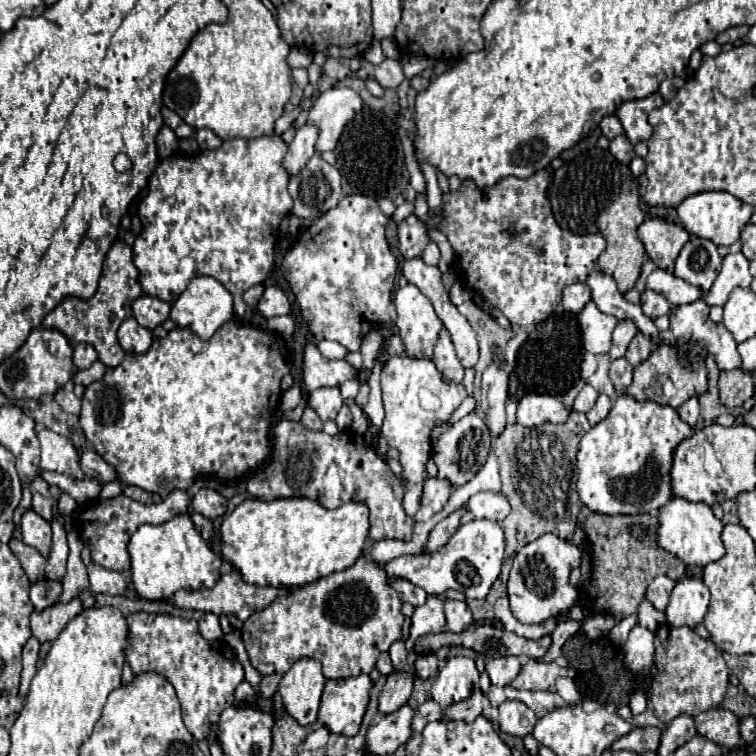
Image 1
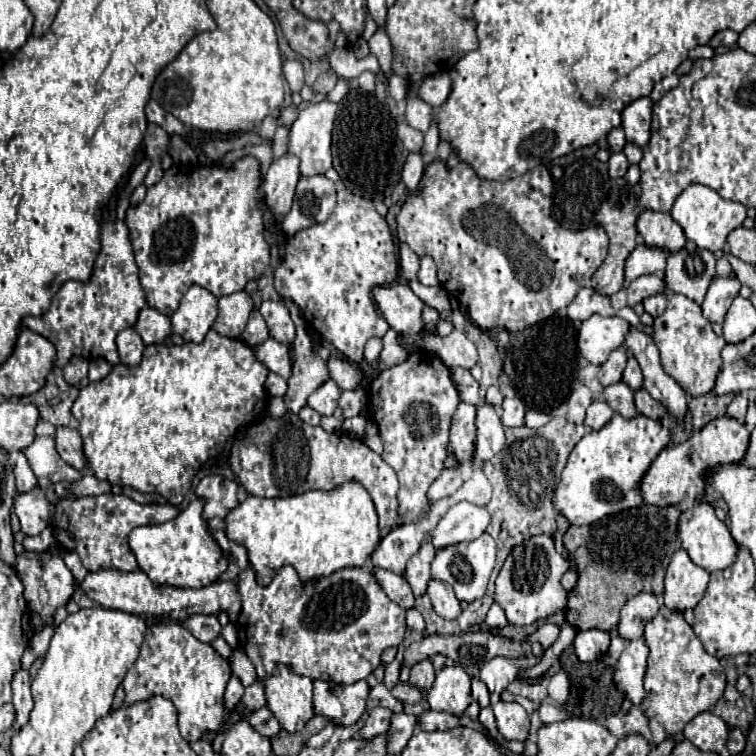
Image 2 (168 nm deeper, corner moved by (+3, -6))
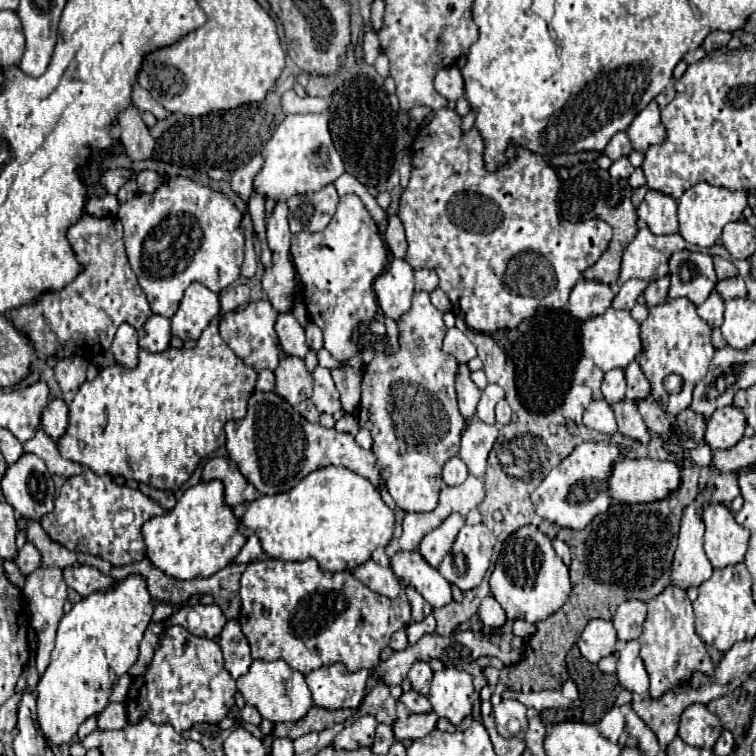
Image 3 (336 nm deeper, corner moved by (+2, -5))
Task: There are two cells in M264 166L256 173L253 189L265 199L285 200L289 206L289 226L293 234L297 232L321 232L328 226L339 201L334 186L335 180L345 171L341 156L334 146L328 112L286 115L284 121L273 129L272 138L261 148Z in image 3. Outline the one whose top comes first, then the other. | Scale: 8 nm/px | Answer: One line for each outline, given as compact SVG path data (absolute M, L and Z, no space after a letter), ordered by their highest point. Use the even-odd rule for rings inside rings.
M328 112L286 115L284 121L273 129L272 138L261 148L264 155L264 166L256 173L253 189L257 190L265 199L288 200L295 194L316 192L324 186L334 183L345 171L341 156L334 146Z
M333 183L324 186L316 192L305 192L303 194L295 194L288 198L285 202L289 206L289 226L293 234L297 232L321 232L328 226L339 201L339 195Z

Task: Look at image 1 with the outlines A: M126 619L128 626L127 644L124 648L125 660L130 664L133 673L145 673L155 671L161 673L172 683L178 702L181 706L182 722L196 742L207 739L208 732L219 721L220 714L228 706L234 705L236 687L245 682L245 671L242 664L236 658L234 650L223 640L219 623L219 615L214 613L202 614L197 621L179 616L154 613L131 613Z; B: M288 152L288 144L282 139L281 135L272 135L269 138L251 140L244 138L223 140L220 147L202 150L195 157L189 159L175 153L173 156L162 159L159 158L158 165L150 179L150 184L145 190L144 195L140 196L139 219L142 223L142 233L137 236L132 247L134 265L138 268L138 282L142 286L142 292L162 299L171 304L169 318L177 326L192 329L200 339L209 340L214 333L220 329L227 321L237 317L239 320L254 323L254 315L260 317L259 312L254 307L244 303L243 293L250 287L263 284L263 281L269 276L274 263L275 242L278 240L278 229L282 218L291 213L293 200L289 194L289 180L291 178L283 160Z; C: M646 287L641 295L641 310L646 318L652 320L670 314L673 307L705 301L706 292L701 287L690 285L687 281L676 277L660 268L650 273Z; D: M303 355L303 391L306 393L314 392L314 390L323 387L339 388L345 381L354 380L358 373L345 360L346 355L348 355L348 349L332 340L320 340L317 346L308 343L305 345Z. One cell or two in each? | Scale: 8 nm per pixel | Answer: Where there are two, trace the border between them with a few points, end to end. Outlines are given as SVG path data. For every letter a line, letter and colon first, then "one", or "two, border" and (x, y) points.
A: two, border (197, 621), (199, 634), (203, 638), (207, 640), (222, 640)
B: two, border (171, 304), (196, 276), (208, 275), (213, 276), (231, 294), (232, 308), (236, 316)
C: two, border (647, 288), (659, 292), (674, 306)
D: two, border (317, 346), (328, 358), (344, 359)

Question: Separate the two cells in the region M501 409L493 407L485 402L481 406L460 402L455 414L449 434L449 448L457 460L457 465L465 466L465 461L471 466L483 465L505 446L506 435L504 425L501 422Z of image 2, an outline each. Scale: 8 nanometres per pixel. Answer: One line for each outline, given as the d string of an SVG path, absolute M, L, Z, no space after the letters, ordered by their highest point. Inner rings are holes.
M460 402L455 414L449 434L449 448L457 460L457 465L471 464L475 452L477 406L467 402Z
M485 402L477 406L475 452L471 466L483 465L505 446L506 435L501 422L501 409Z

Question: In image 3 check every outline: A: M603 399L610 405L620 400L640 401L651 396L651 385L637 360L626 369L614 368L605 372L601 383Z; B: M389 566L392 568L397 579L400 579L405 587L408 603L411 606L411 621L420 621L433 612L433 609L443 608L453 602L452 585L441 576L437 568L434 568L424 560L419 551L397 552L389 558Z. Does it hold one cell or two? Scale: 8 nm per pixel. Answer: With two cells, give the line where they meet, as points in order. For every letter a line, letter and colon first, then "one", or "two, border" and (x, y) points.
A: two, border (625, 369), (626, 384), (625, 398)
B: two, border (405, 587), (410, 584), (433, 608)

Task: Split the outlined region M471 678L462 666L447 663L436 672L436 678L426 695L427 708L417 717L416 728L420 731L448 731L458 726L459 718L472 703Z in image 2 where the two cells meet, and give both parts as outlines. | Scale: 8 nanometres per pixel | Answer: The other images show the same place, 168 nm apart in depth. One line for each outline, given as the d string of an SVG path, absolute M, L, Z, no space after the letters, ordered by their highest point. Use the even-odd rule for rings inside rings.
M447 663L436 672L436 678L426 695L426 705L431 711L463 715L472 703L471 678L462 666Z
M426 708L417 717L416 728L420 731L448 731L458 726L460 716L452 716L450 713L431 711Z

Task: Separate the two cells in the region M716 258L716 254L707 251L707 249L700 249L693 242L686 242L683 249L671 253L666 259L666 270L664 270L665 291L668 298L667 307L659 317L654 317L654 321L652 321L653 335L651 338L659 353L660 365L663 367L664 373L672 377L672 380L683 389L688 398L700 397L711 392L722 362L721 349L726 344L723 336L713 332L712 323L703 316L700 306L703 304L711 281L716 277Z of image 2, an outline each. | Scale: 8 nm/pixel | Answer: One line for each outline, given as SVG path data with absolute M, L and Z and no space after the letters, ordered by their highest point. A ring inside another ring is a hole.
M686 242L683 249L666 259L664 282L667 294L689 297L702 305L713 278L716 277L717 255Z
M676 293L667 294L667 307L652 321L652 342L660 356L664 373L672 377L688 398L711 392L722 362L720 353L726 344L723 336L713 332L712 323L703 316L700 305Z

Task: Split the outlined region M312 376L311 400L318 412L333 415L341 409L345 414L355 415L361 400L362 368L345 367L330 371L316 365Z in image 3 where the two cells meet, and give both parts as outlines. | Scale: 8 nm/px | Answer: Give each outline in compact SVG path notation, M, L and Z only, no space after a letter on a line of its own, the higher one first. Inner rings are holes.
M316 365L312 371L314 379L312 402L316 405L318 412L326 414L335 414L341 409L341 400L331 376L331 371Z
M338 368L331 371L331 376L340 395L341 410L344 410L345 414L355 415L361 400L362 368Z

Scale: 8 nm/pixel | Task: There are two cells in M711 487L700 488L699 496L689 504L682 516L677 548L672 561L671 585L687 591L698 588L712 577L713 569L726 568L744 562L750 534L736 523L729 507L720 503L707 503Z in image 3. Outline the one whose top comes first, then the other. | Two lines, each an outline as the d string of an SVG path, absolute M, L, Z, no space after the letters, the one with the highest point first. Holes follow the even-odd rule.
M711 487L700 488L699 496L685 508L682 516L677 537L677 548L671 566L670 580L671 585L675 585L684 591L693 587L698 588L704 581L710 580L712 577L713 566L710 564L710 560L708 560L703 548L705 526L701 520L703 506L706 505L711 493Z
M706 503L701 520L705 526L703 548L713 569L744 562L750 534L736 523L729 507Z

